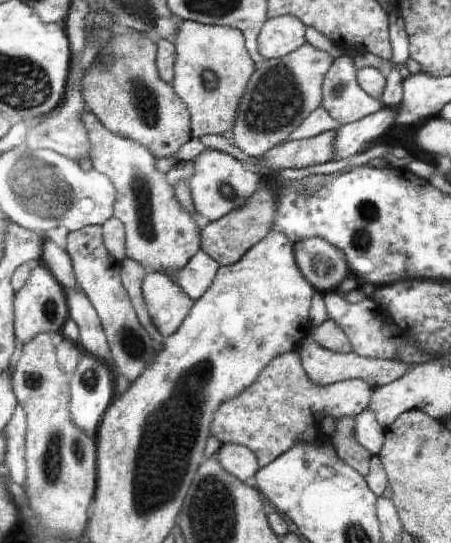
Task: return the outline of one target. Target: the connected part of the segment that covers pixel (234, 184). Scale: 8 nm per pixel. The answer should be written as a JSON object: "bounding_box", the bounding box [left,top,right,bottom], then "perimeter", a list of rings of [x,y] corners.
{"bounding_box":[190,149,259,222],"perimeter":[[[205,149],[194,160],[195,172],[190,181],[190,191],[195,203],[195,210],[201,213],[210,222],[237,211],[243,204],[249,202],[259,186],[259,176],[253,172],[247,172],[238,159],[216,149]]]}

